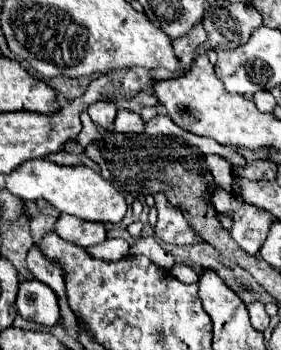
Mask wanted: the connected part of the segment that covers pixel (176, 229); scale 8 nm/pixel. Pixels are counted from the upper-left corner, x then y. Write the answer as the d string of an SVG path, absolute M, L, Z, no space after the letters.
M157 194L153 198L155 198L155 208L159 212L159 224L155 226L157 238L173 246L185 246L201 240L201 236L187 224L183 214L175 206L171 206L163 194Z

